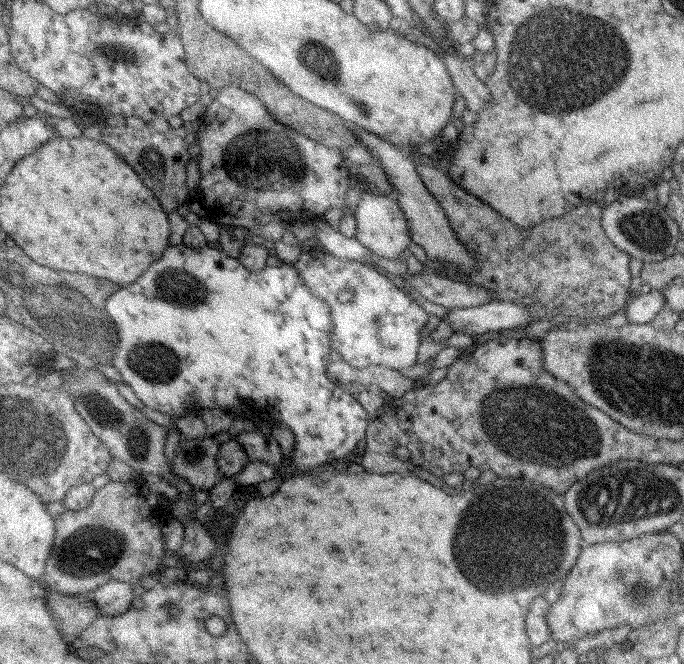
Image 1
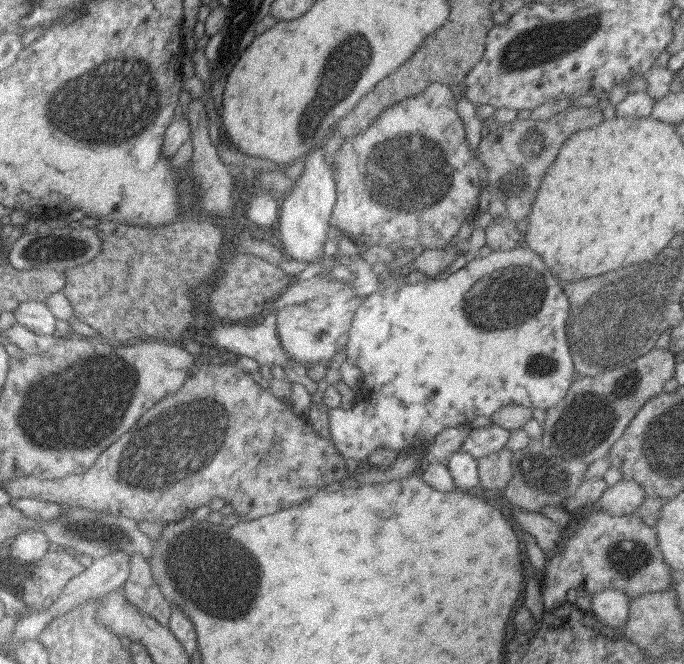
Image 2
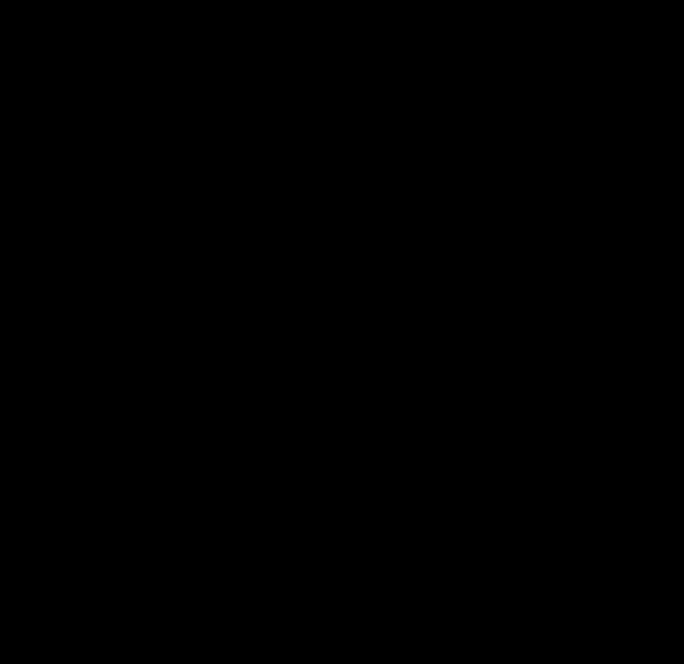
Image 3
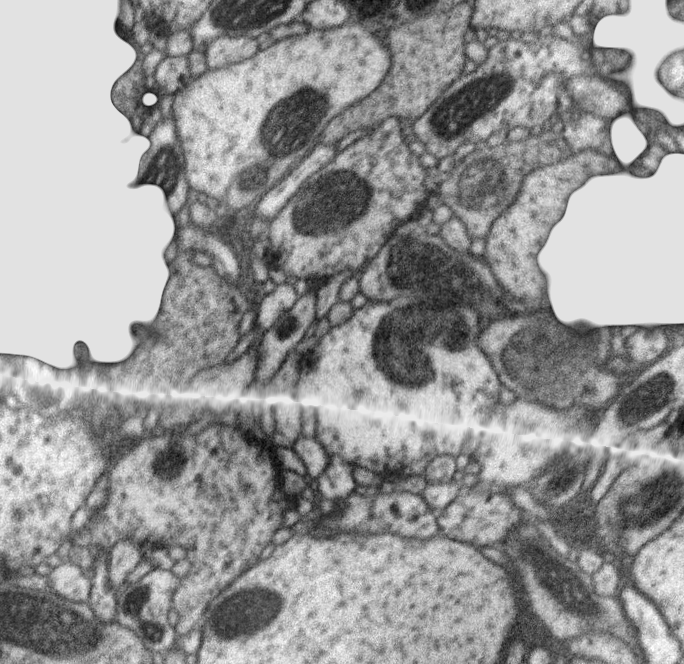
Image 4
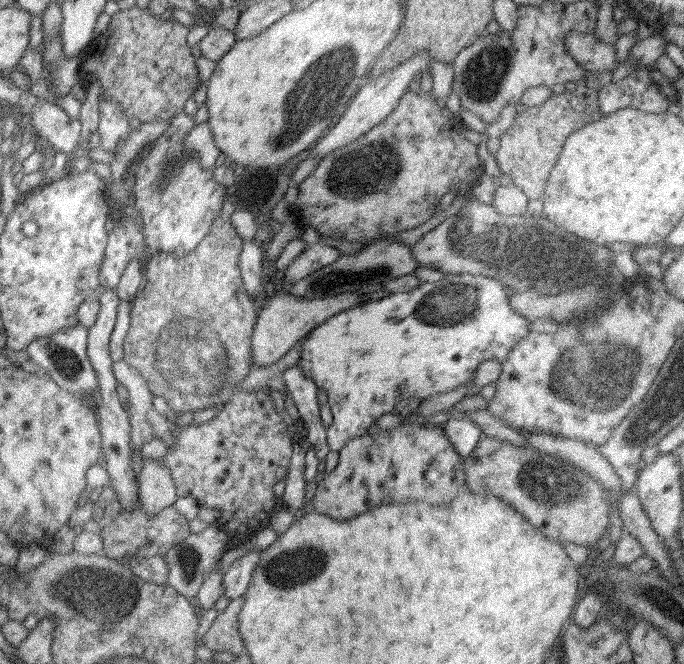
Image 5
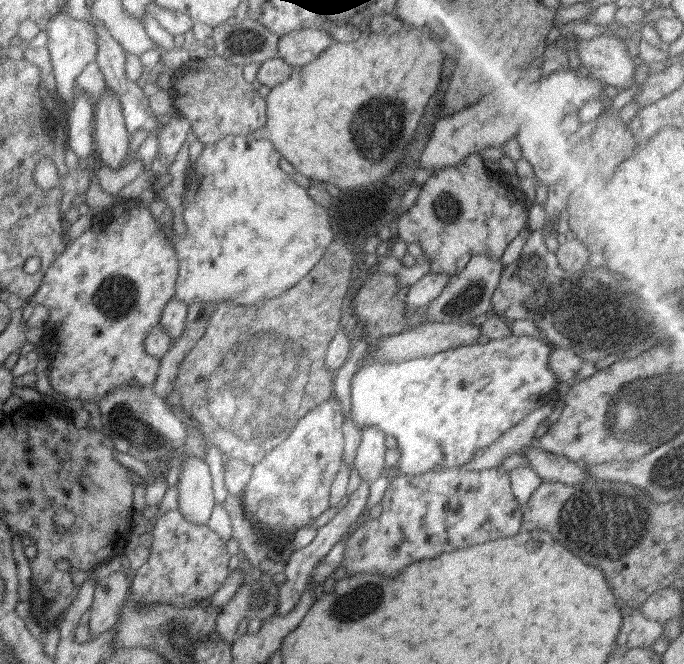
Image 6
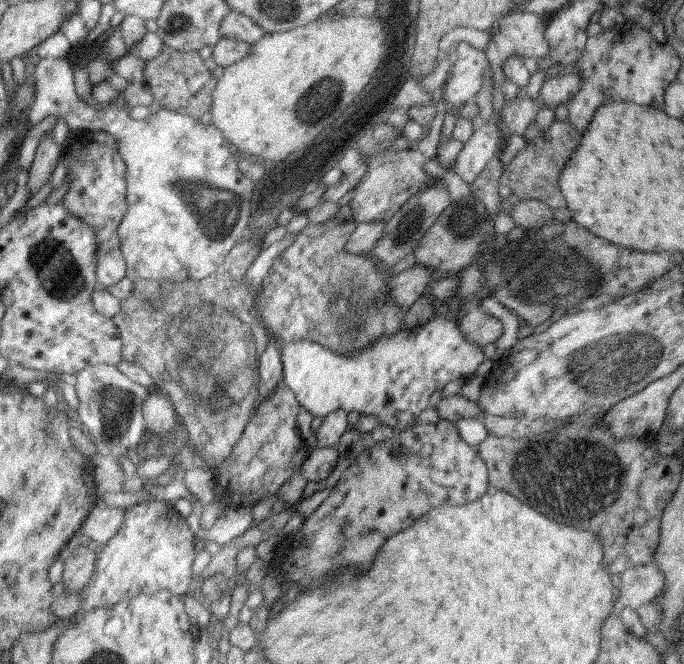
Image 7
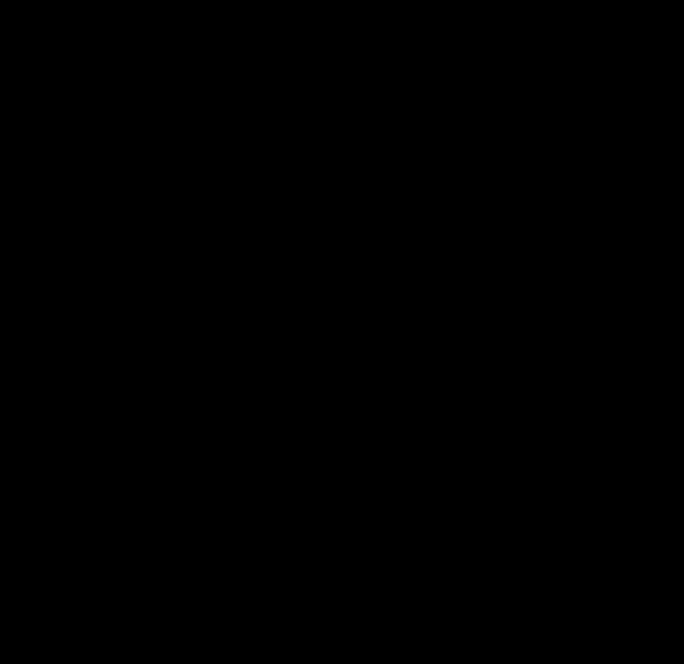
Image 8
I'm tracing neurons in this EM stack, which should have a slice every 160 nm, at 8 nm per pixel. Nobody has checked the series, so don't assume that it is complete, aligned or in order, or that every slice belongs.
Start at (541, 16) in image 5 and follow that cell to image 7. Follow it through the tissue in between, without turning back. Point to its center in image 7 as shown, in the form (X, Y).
(484, 145)

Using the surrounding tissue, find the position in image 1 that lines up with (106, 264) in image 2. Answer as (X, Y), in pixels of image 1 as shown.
(583, 246)

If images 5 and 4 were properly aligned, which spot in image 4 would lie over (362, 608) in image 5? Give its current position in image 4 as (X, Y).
(326, 639)

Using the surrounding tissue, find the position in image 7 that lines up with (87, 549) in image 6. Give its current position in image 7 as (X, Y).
(51, 522)

